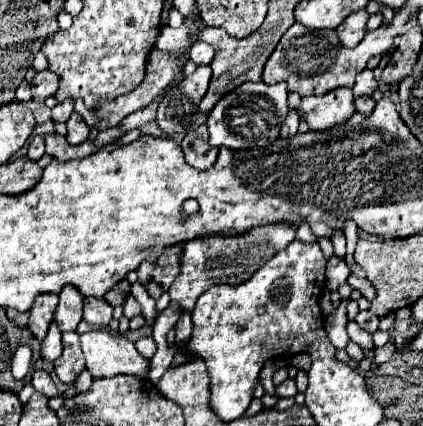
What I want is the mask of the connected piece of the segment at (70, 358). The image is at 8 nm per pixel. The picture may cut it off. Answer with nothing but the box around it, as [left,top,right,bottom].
[54,333,84,385]

